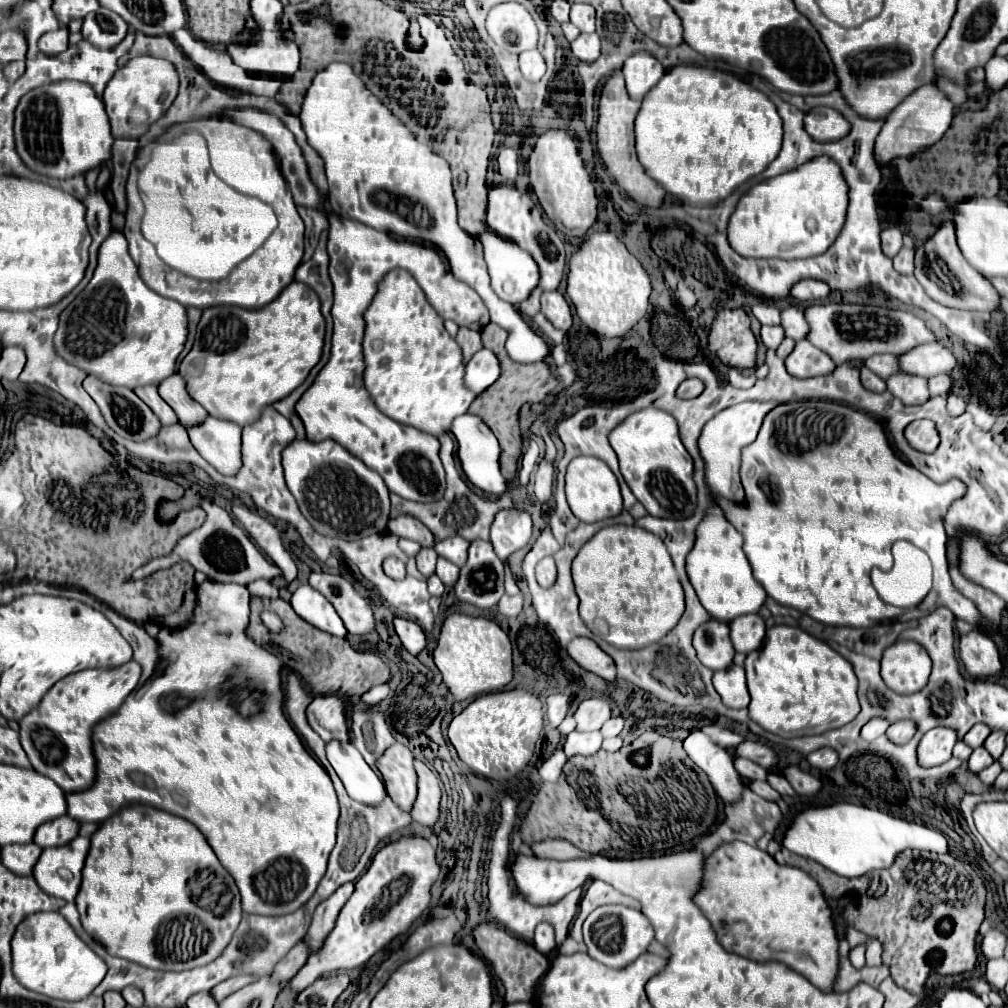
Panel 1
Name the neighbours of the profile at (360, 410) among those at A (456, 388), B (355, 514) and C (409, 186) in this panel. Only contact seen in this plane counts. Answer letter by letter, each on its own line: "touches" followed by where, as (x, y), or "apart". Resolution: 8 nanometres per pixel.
A: touches (364, 358)
B: touches (355, 456)
C: touches (433, 246)

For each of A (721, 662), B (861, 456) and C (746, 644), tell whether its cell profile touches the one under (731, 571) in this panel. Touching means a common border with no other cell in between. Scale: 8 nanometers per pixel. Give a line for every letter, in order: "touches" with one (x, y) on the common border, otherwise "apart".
A: touches (720, 621)
B: touches (743, 548)
C: touches (742, 615)

